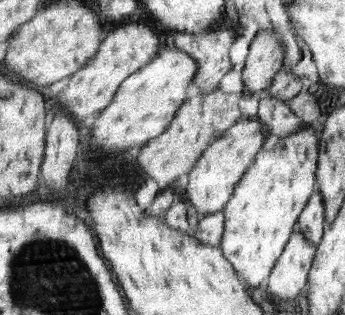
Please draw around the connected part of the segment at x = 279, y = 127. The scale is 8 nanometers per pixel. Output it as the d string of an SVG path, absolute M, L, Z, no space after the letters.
M269 92L259 101L257 119L265 123L269 134L279 138L297 133L305 126L301 119L291 111L288 102L272 97Z

